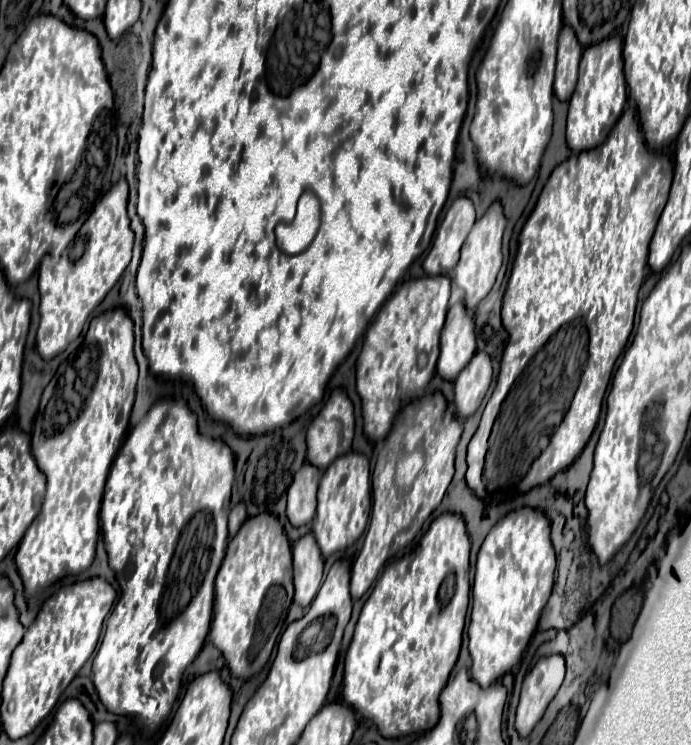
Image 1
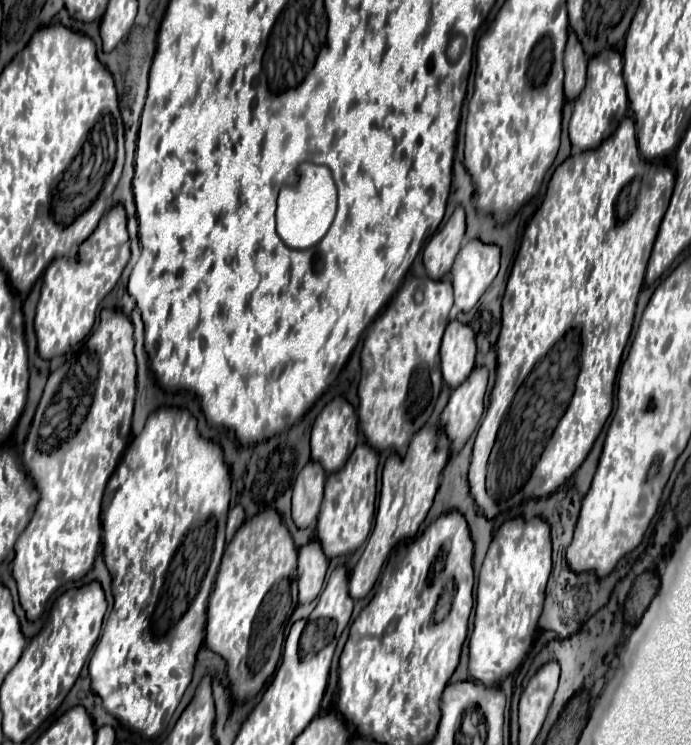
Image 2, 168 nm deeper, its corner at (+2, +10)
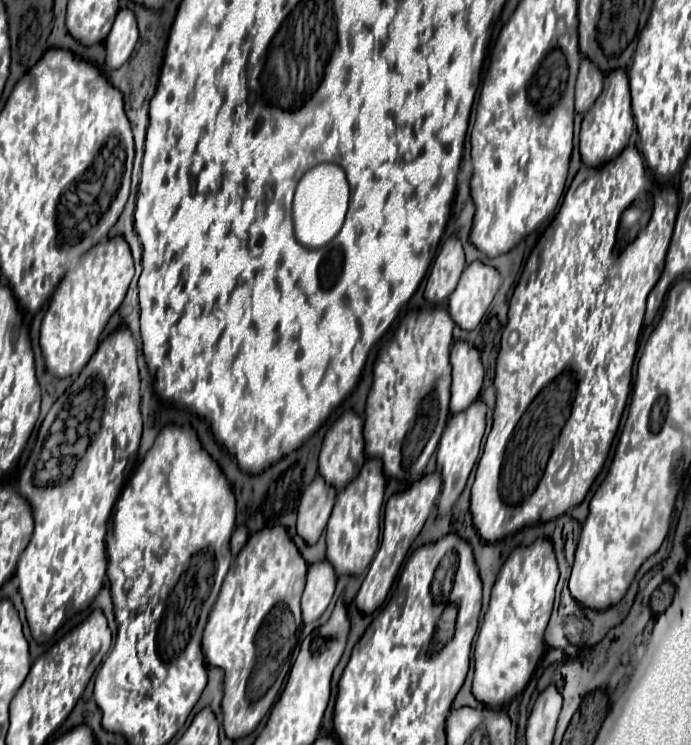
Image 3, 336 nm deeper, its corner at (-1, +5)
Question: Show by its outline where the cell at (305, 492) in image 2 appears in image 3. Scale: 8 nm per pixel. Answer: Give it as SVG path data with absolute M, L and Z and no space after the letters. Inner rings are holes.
M320 475L304 491L300 505L298 505L296 529L298 529L298 535L308 545L314 545L320 539L322 531L326 529L328 517L330 517L332 507L334 507L336 493L338 491L334 487L330 487Z

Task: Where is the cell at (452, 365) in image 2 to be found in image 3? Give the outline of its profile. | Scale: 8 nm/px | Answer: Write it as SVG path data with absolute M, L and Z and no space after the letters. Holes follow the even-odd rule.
M456 341L450 353L452 363L452 399L450 413L466 411L480 395L484 383L484 367L480 353L464 341Z

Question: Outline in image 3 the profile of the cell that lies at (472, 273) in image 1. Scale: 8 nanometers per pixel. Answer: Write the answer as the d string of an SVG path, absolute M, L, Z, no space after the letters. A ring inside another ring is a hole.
M480 261L470 263L448 299L448 313L460 329L472 331L488 311L500 287L500 273Z

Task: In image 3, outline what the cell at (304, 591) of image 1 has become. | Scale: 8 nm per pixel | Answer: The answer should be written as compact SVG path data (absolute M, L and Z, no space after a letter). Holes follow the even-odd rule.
M320 561L308 567L308 583L302 595L302 617L306 625L320 619L320 615L328 609L334 589L336 573L328 561Z

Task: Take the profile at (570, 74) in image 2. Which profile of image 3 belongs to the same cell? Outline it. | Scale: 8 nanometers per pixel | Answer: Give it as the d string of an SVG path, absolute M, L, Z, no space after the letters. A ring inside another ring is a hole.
M582 59L578 81L576 81L576 113L586 113L598 99L604 87L604 73L590 63L590 59Z

